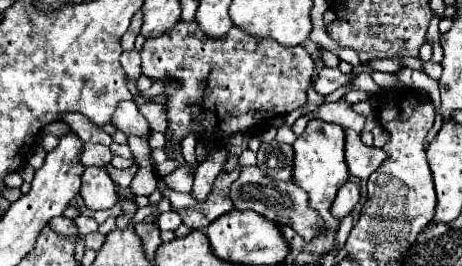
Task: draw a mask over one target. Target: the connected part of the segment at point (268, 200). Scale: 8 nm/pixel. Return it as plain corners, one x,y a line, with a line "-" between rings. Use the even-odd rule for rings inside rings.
244,167
240,171
240,177
230,187
230,199
232,199
234,207
240,211
252,209
252,211
268,217
274,223
294,227
296,233
300,233
304,239
312,239
322,227
322,219
318,217
318,213
314,209
308,207
308,197
306,197
306,193
300,193
300,191
302,189
296,183
284,183
284,181
270,179
270,177
262,175
262,171
258,167

